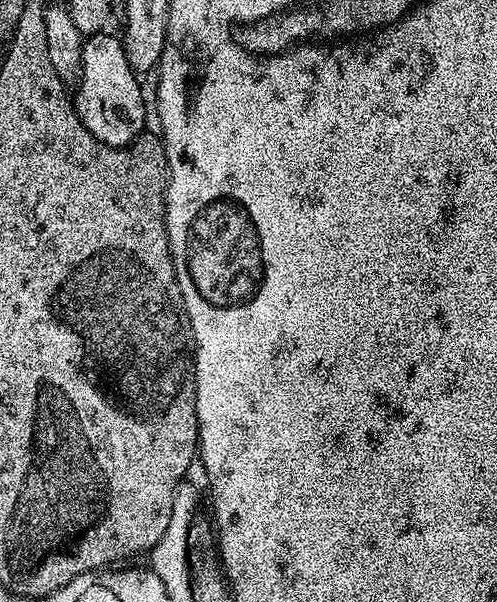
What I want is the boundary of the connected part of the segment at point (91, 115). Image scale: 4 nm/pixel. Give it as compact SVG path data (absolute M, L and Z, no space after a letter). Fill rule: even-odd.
M107 33L90 35L84 41L73 101L81 124L85 124L101 144L128 147L144 133L149 106L143 103L143 90L139 87L141 78L129 64L122 37L115 35L114 38Z

